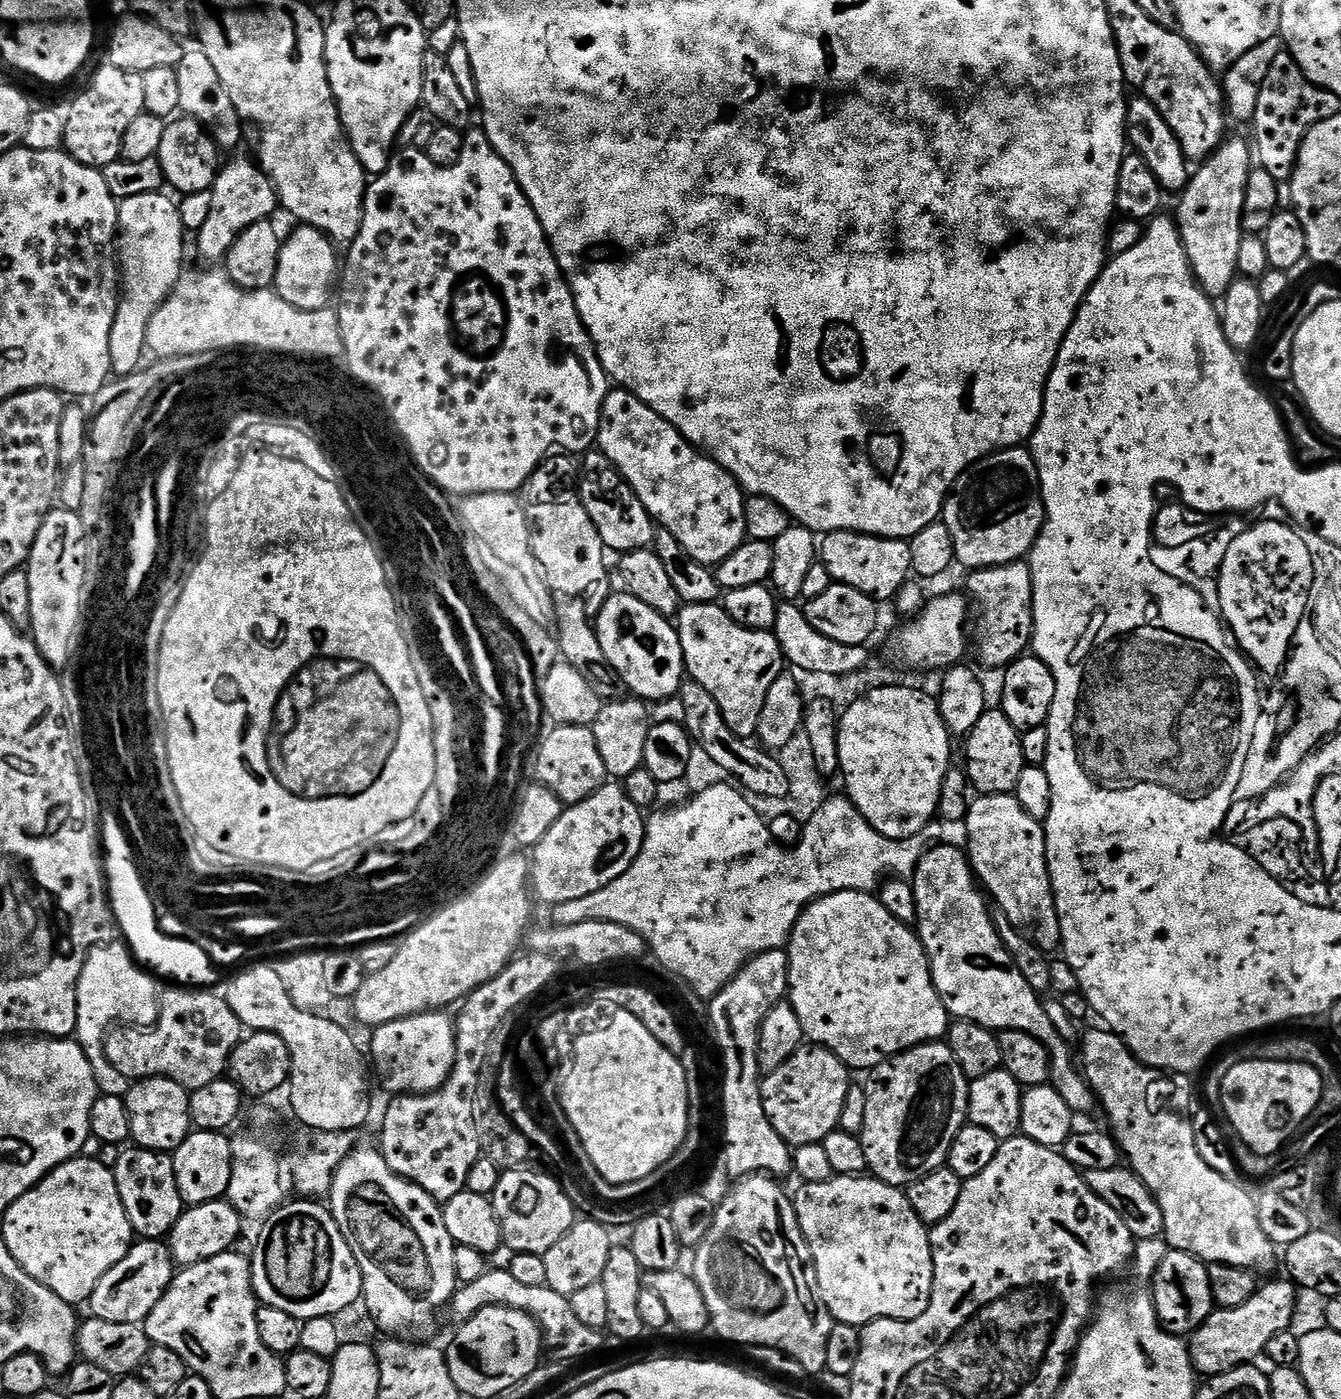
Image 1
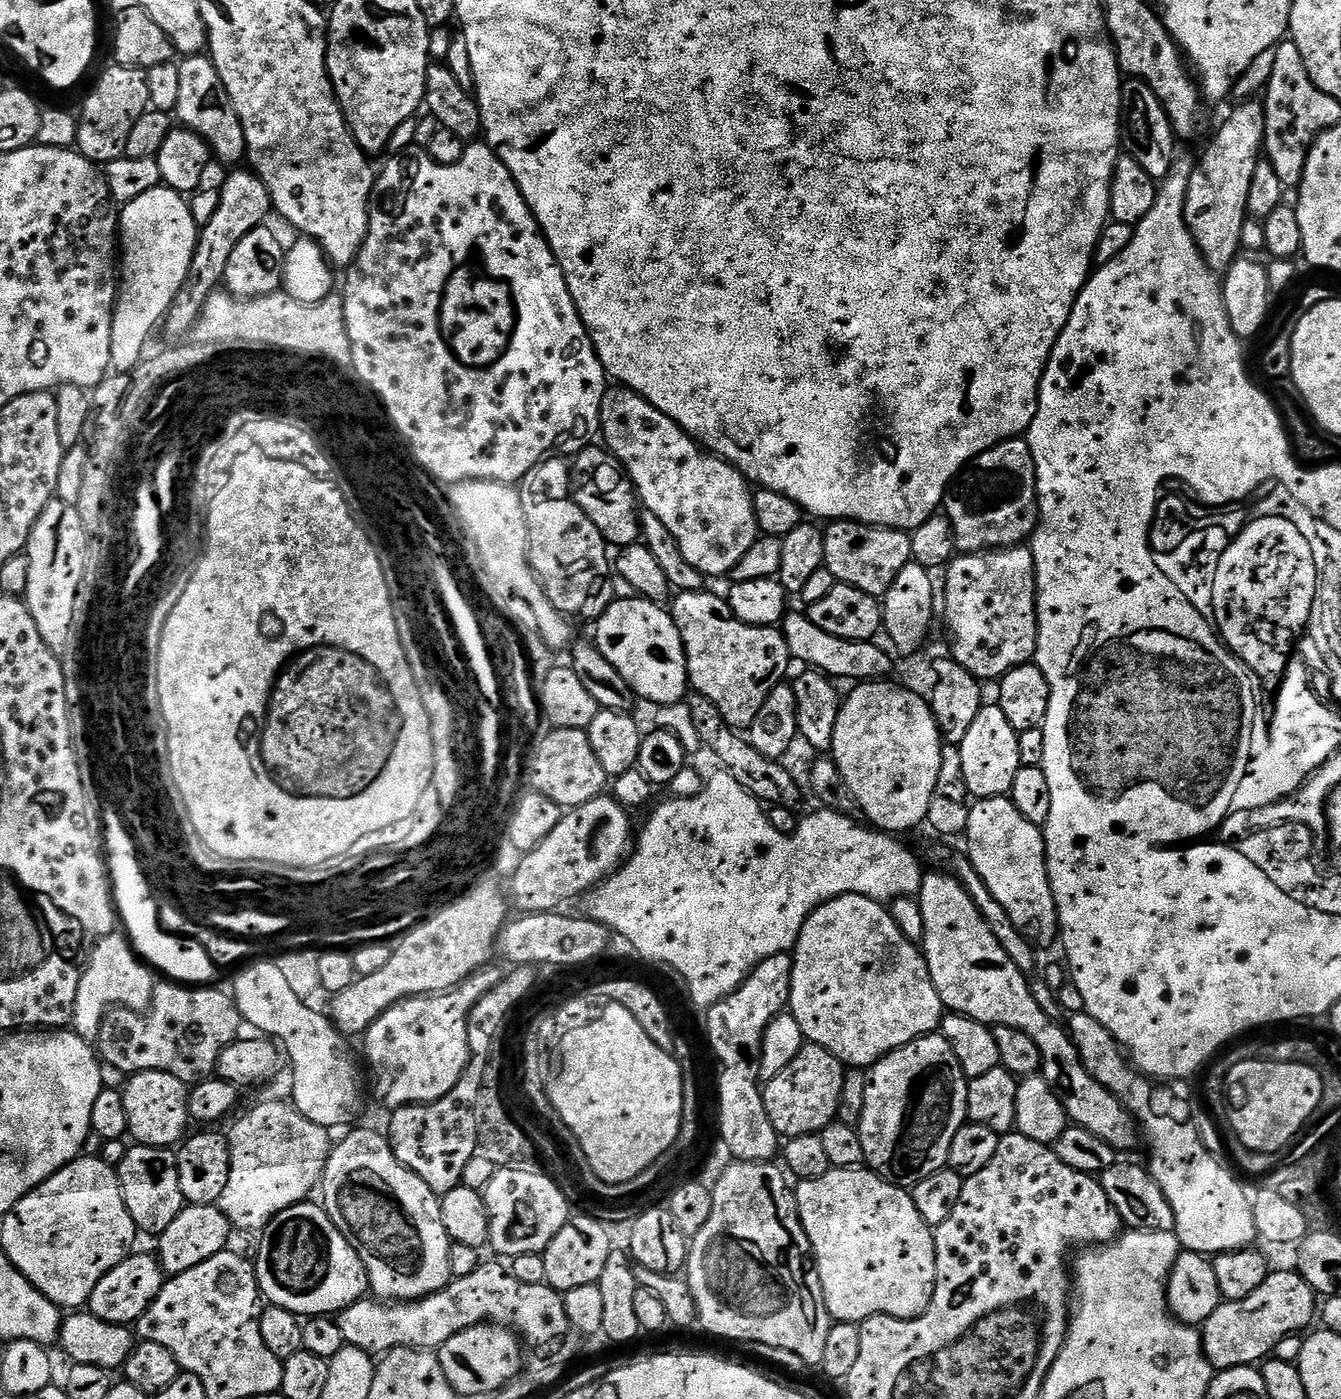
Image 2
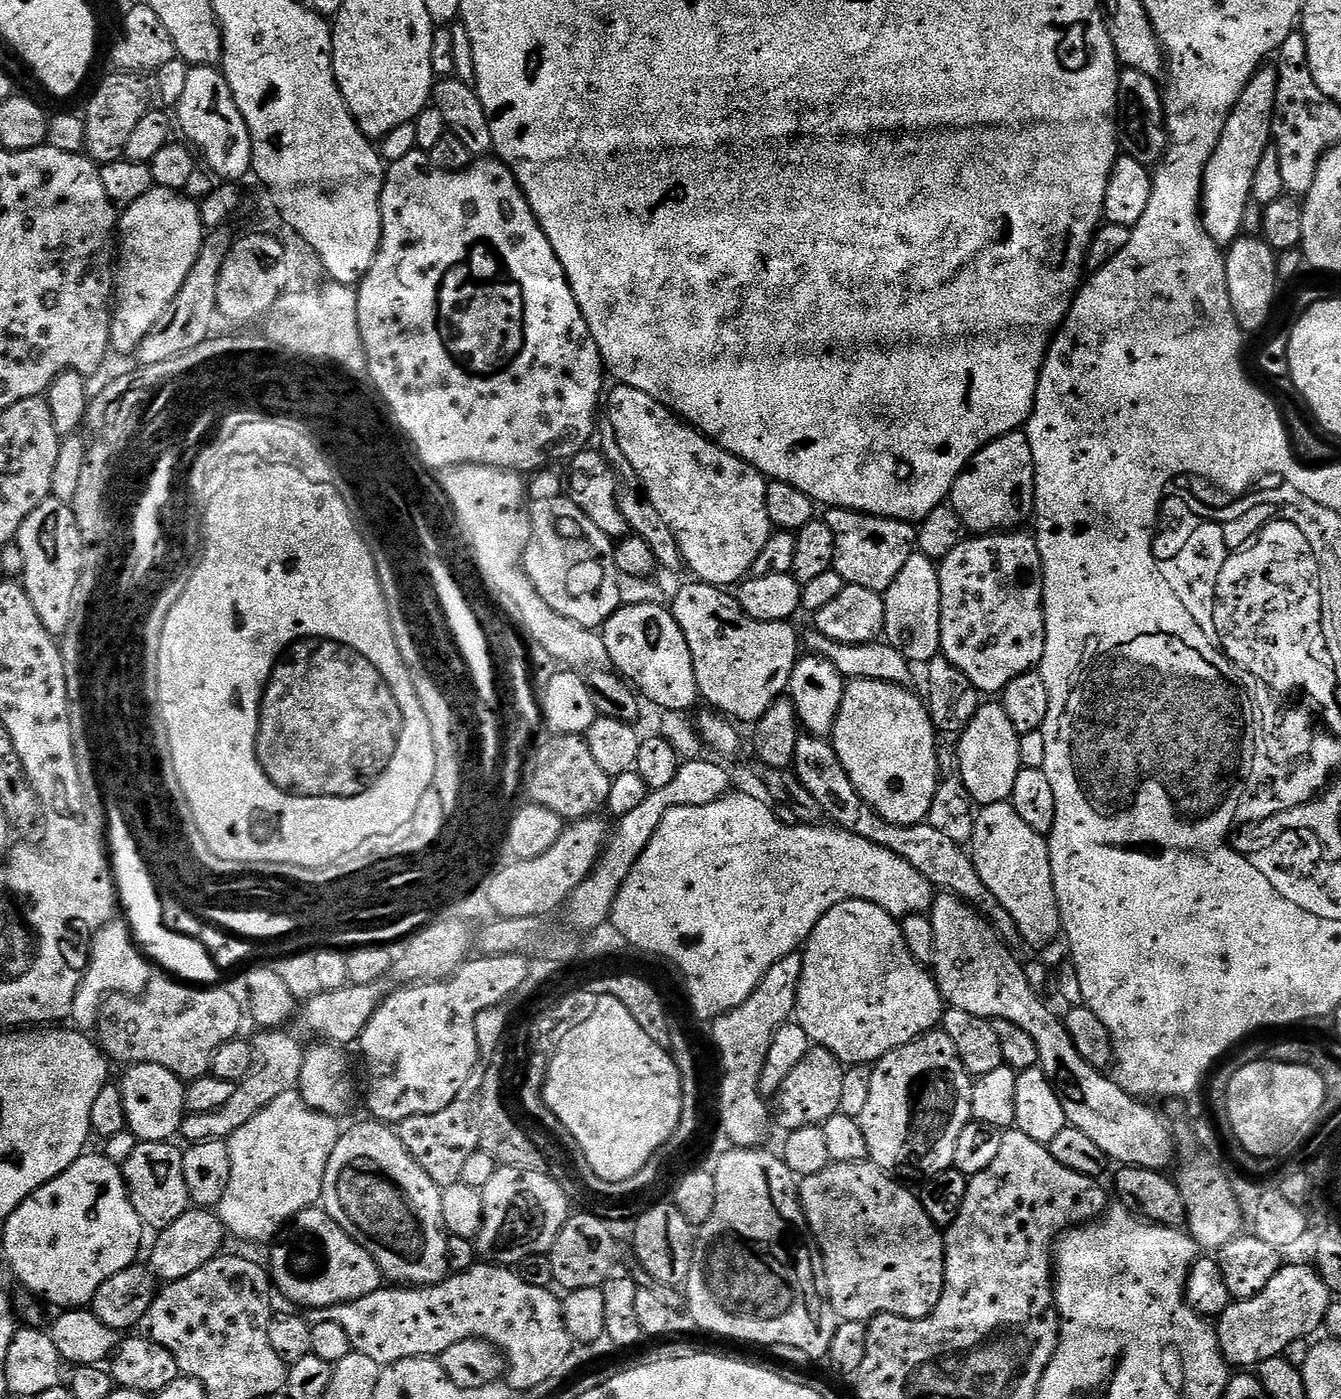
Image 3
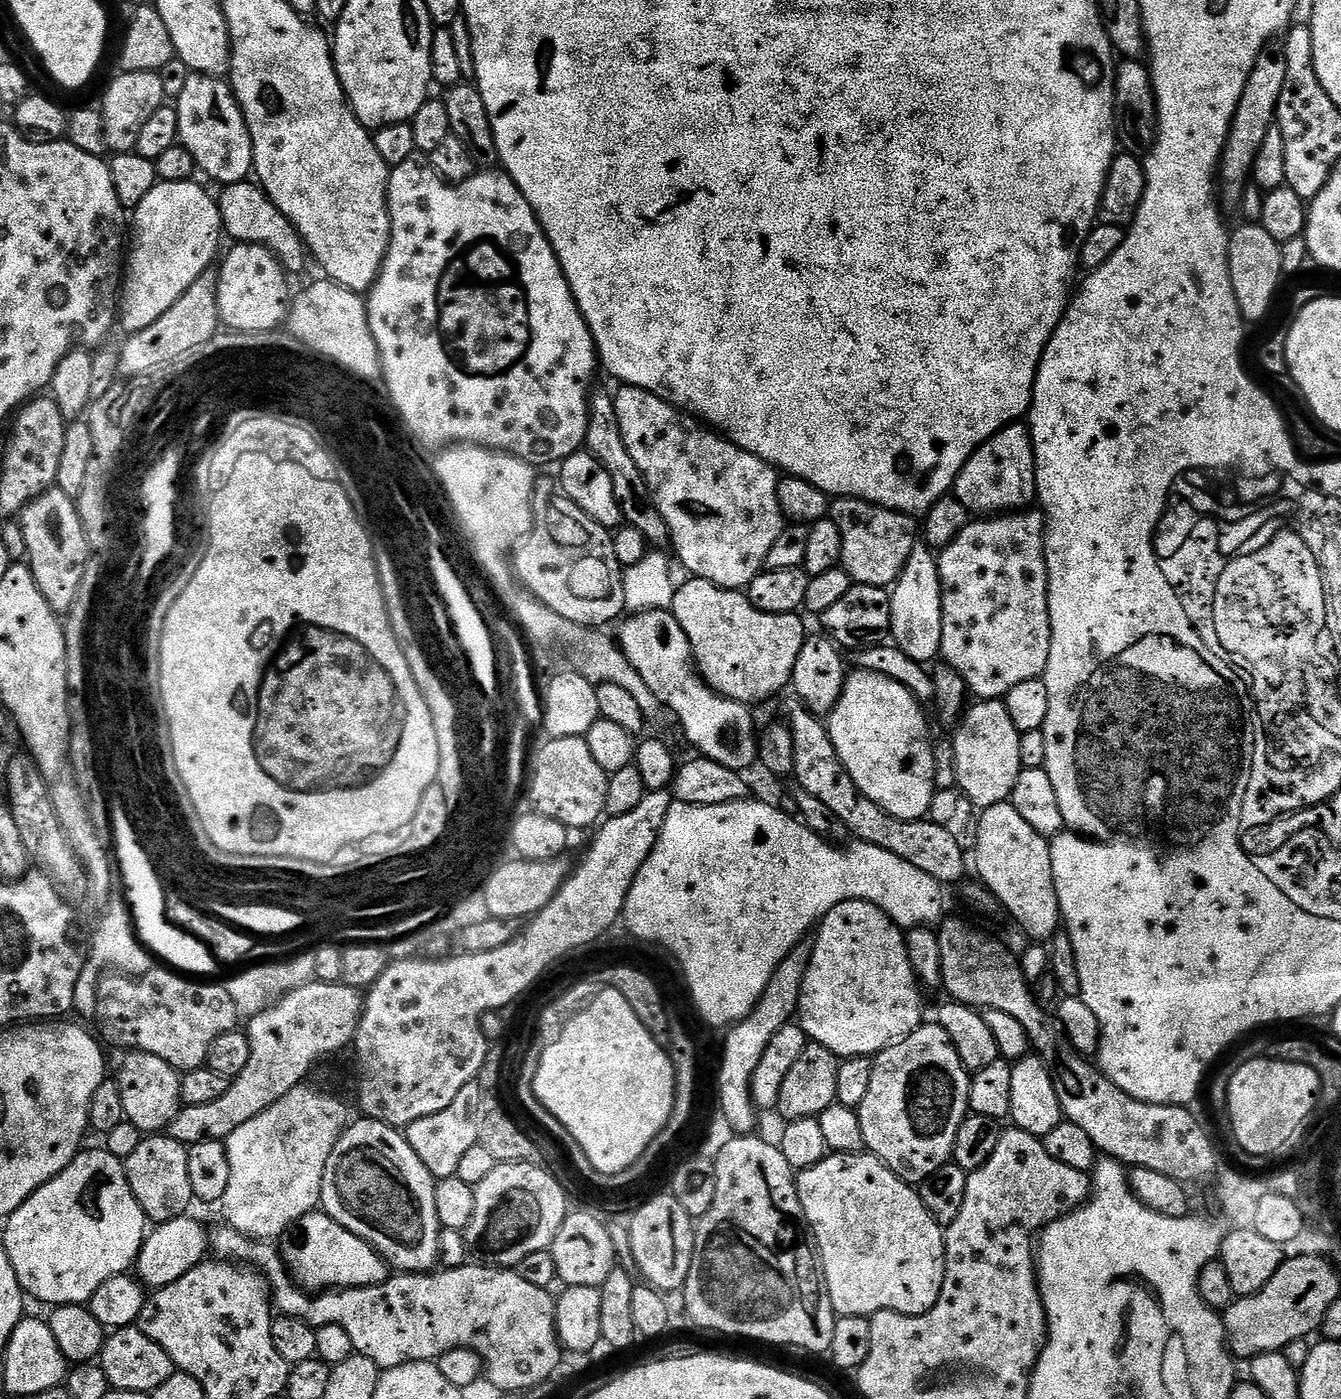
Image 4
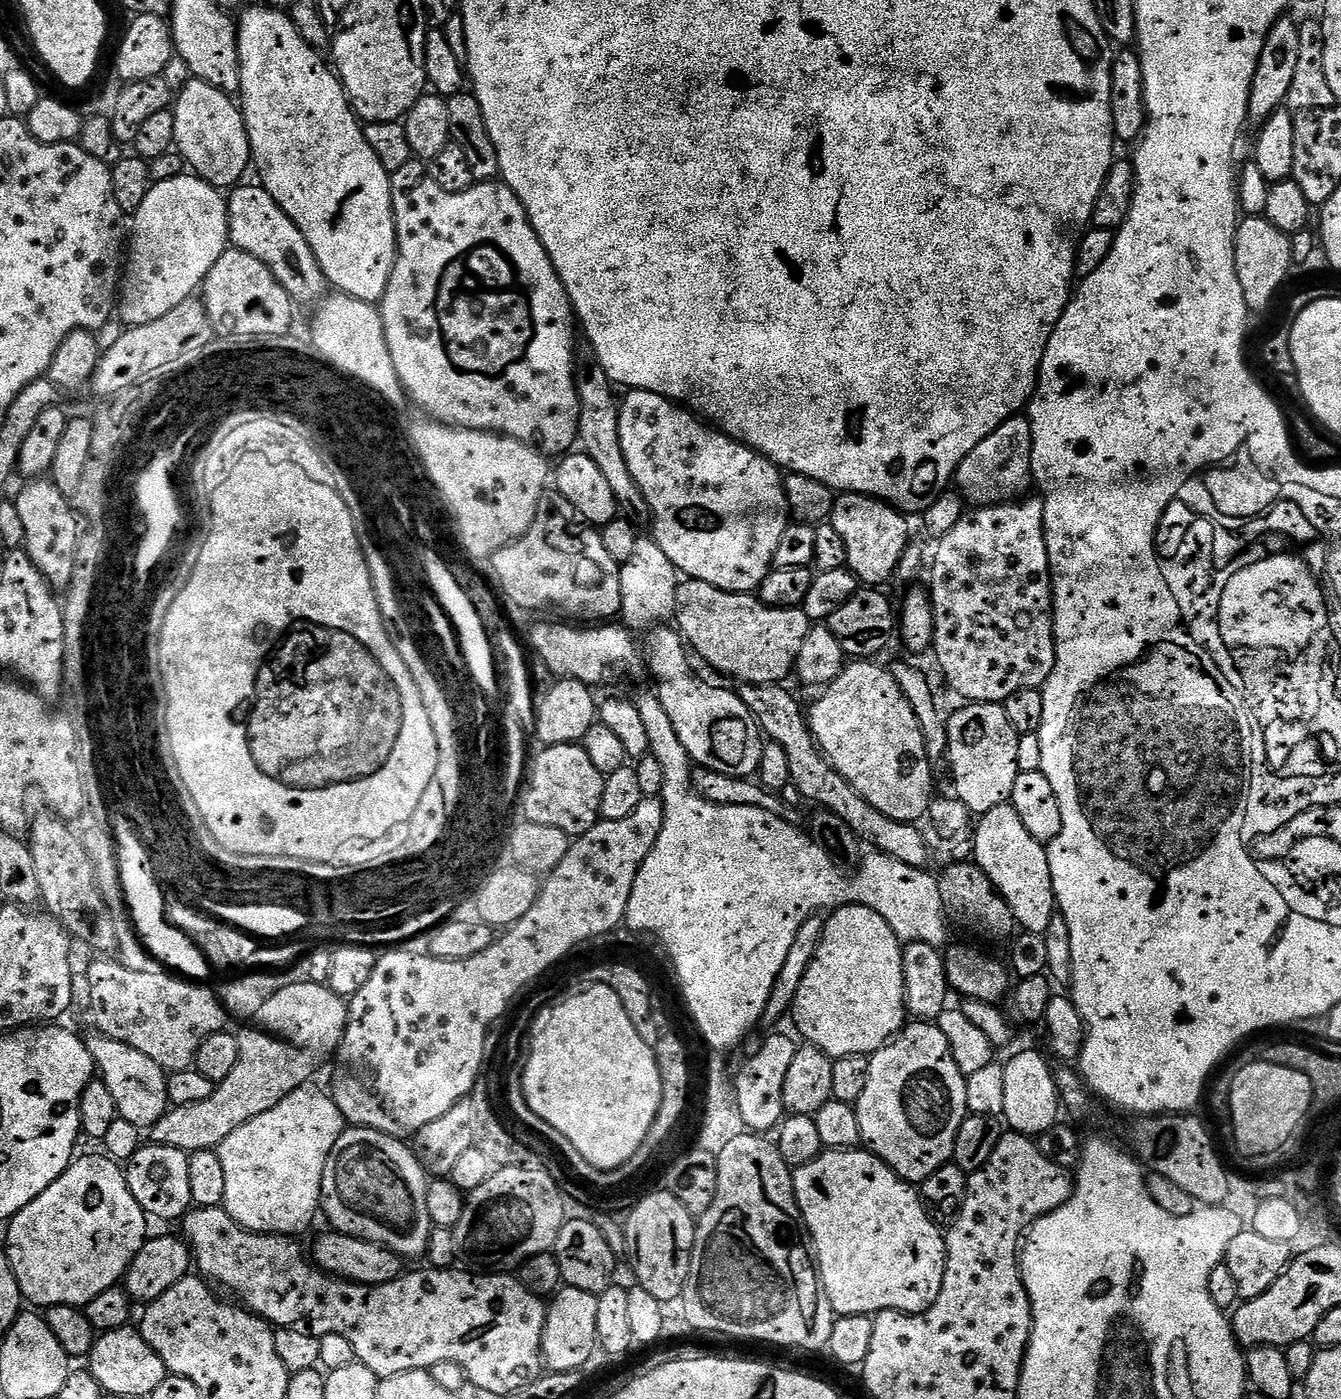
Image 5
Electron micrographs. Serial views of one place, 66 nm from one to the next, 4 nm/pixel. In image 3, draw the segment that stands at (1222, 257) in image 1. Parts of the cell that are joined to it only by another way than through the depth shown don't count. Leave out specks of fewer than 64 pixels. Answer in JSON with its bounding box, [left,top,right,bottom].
[1200,66,1278,246]

